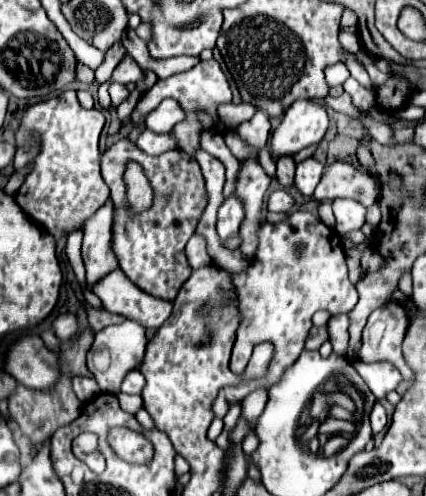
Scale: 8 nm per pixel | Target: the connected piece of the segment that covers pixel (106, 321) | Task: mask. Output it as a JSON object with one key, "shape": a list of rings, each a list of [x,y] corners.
{"shape":[[[87,306],[87,316],[89,316],[89,324],[95,332],[111,326],[111,324],[121,324],[125,318],[123,316],[117,316],[117,314],[111,314],[107,310],[95,310],[91,306]]]}

